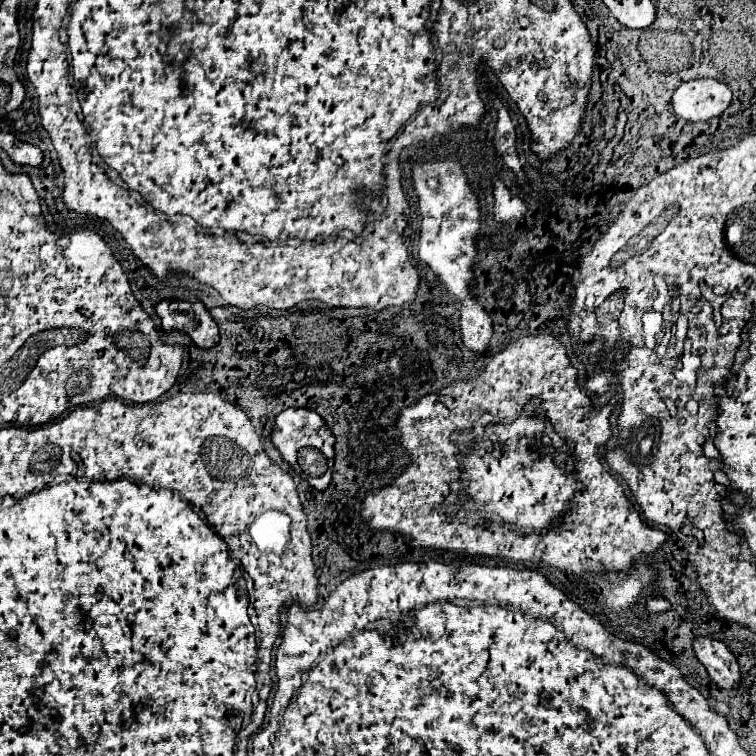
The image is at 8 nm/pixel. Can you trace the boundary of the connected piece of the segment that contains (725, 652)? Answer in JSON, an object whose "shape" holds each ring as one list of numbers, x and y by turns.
{"shape":[[696,638,694,654,706,666,708,676,720,688,738,688,740,686,742,674,740,674,738,660,722,642,714,642,710,638]]}

